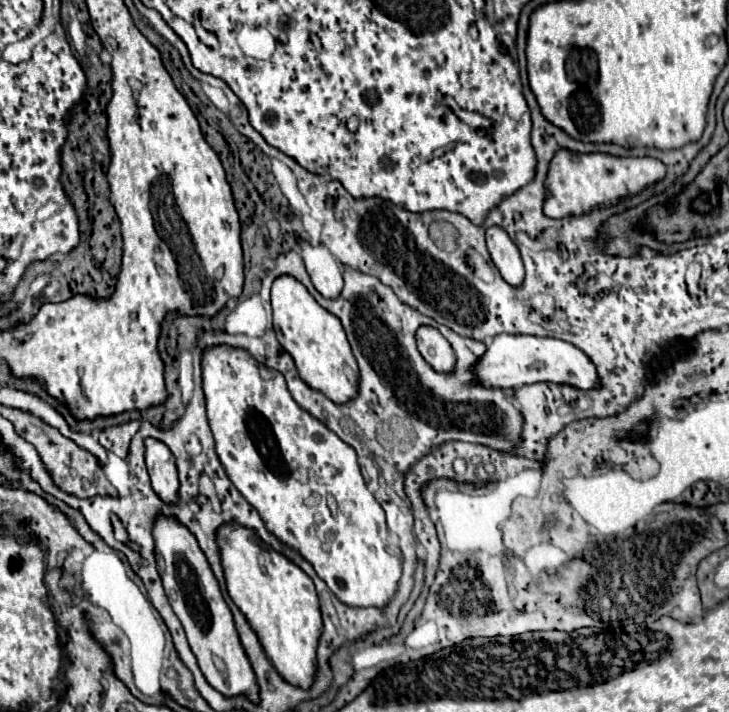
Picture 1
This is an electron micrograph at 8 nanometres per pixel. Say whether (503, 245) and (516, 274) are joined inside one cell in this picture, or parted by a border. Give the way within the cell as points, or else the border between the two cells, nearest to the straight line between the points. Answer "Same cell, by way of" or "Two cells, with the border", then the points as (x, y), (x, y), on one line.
Same cell, by way of (513, 259)

